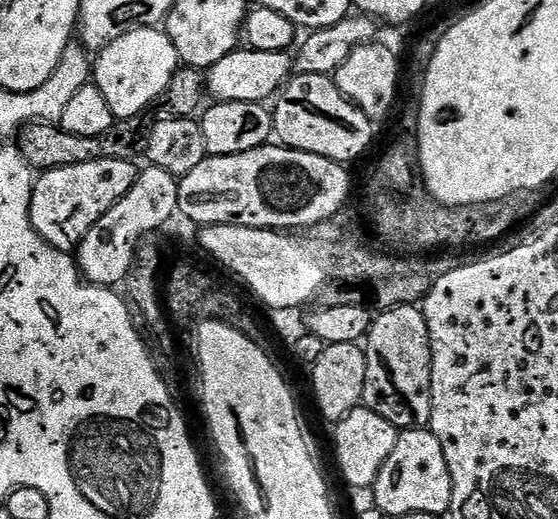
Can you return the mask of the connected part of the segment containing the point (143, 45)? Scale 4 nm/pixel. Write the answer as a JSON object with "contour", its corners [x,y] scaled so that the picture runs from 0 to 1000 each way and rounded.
{"contour":[[[254,50],[229,58],[168,112],[168,162],[190,185],[210,231],[247,227],[278,189],[294,189],[323,110],[292,56]]]}

